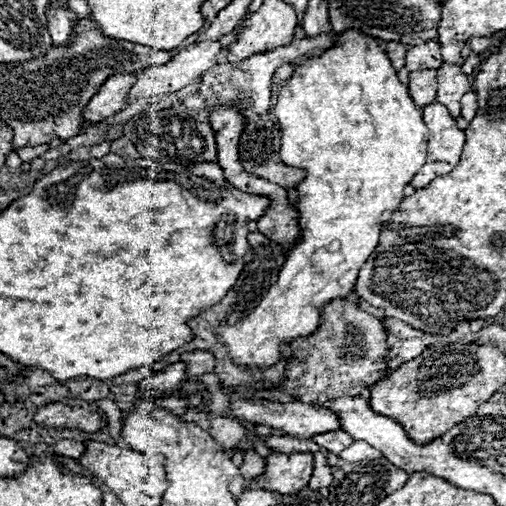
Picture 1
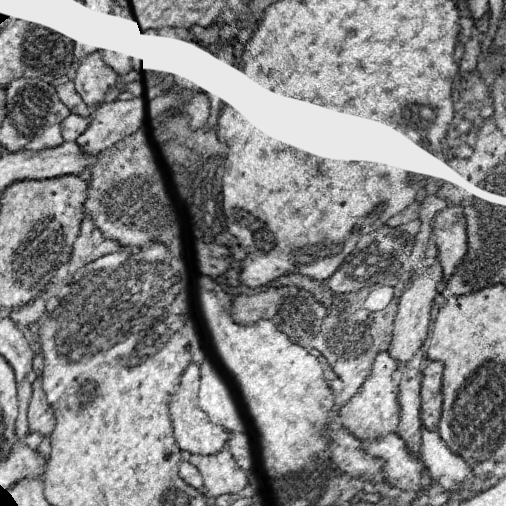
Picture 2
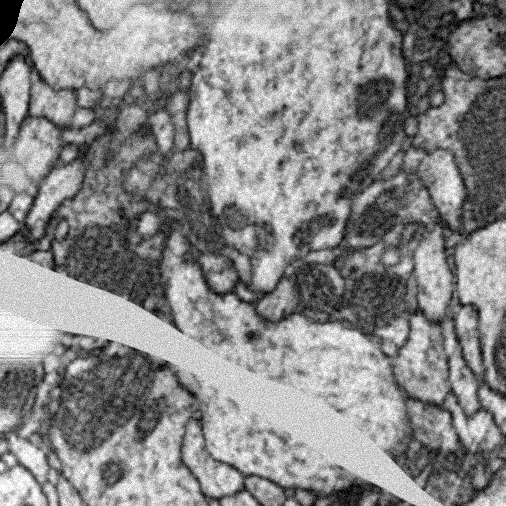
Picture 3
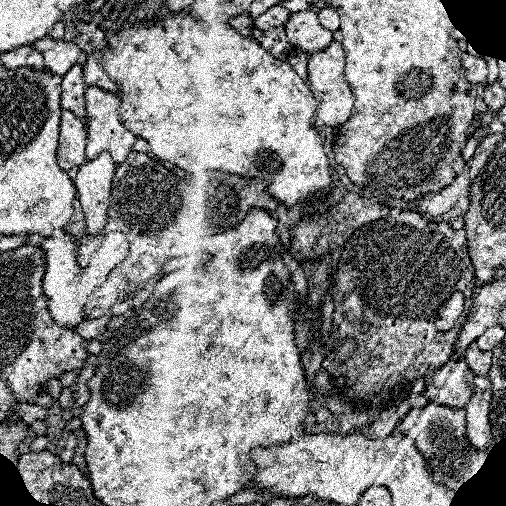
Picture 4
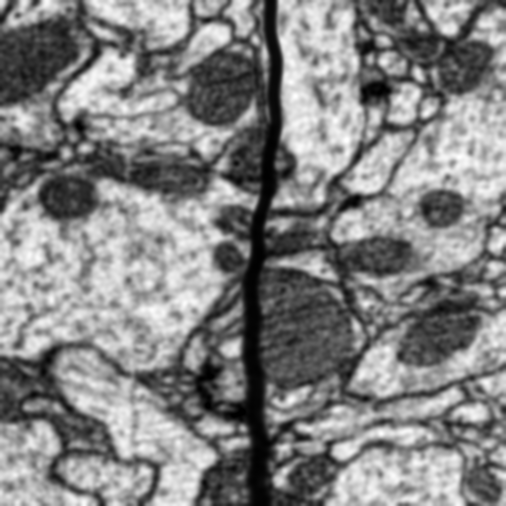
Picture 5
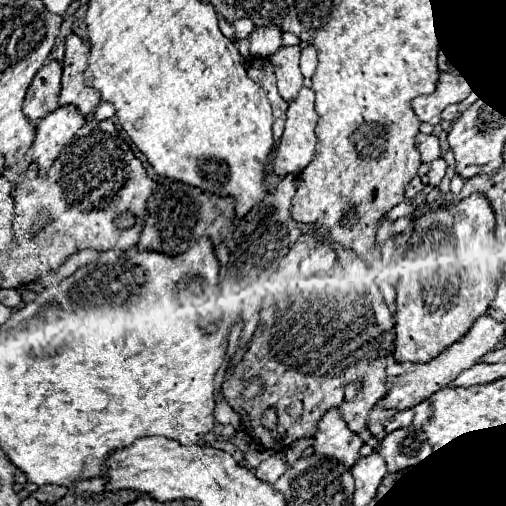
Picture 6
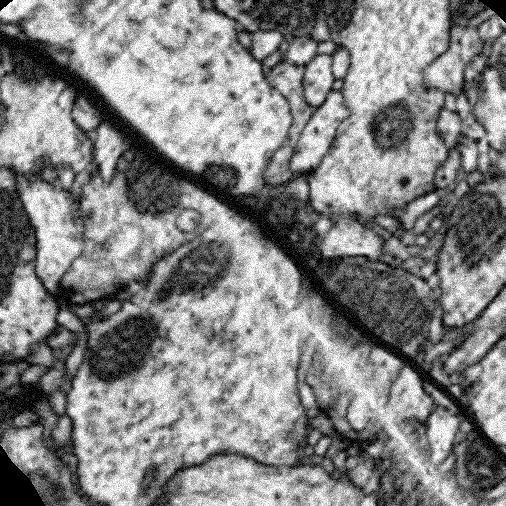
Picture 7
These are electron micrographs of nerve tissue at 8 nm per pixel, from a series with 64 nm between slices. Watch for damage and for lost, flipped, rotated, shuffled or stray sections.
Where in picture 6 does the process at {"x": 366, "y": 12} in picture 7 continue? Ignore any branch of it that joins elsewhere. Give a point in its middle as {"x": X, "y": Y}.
{"x": 365, "y": 9}

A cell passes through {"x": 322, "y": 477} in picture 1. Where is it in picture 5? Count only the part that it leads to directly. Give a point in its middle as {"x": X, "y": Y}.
{"x": 282, "y": 450}

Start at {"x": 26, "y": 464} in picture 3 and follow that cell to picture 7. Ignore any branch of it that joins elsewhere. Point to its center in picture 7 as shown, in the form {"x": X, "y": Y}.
{"x": 469, "y": 147}

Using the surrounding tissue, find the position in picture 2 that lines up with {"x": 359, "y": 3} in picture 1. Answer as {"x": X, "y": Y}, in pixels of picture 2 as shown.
{"x": 308, "y": 485}

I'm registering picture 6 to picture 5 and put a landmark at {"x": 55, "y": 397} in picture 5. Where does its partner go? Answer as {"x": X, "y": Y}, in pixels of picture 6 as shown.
{"x": 146, "y": 494}

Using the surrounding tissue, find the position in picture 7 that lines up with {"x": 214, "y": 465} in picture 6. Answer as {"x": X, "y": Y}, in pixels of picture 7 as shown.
{"x": 306, "y": 481}

